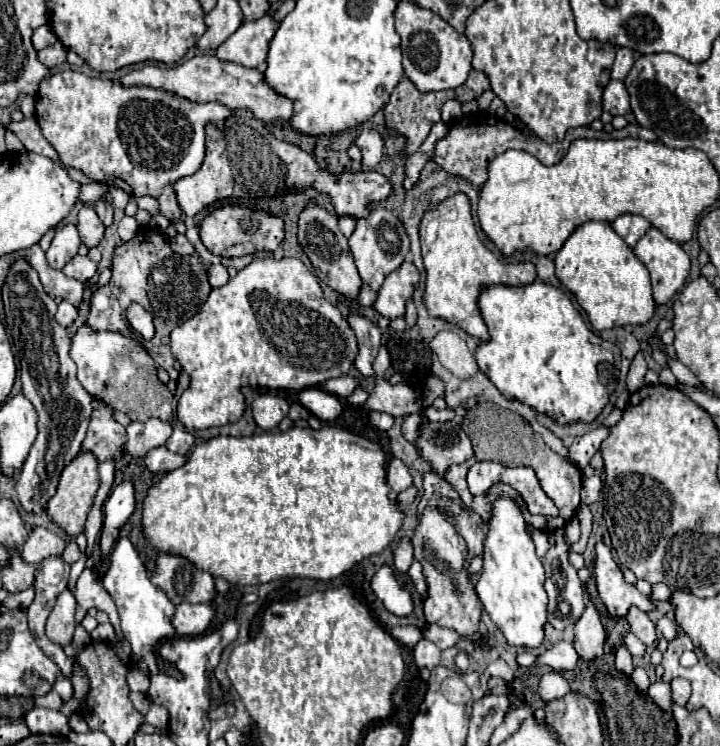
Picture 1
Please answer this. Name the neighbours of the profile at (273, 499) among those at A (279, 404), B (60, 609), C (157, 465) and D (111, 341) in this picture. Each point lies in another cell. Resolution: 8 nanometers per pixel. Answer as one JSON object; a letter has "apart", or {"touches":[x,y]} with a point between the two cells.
{"A":{"touches":[268,431]},"B":"apart","C":{"touches":[174,468]},"D":{"touches":[191,448]}}

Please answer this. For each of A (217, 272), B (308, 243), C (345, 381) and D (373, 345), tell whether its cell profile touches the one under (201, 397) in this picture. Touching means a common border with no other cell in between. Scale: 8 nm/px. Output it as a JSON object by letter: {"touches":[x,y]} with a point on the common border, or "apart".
{"A":{"touches":[223,285]},"B":{"touches":[317,278]},"C":{"touches":[333,377]},"D":{"touches":[355,338]}}

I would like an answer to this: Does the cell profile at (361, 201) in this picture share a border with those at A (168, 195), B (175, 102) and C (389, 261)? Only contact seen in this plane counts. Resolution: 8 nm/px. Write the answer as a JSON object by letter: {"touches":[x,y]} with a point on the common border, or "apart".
{"A":{"touches":[177,200]},"B":{"touches":[204,147]},"C":{"touches":[369,213]}}

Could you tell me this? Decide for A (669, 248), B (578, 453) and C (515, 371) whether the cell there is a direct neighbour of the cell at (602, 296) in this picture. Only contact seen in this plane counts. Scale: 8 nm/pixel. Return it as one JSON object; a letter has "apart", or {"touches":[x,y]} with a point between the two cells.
{"A":{"touches":[648,273]},"B":"apart","C":{"touches":[591,327]}}

